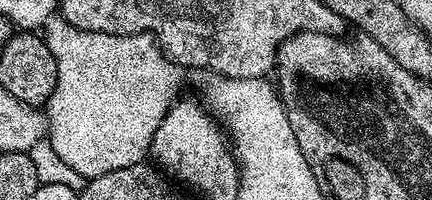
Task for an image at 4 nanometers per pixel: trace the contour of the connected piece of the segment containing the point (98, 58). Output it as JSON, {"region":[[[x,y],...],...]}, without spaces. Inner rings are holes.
{"region":[[[52,16],[45,23],[45,41],[57,64],[57,84],[45,107],[49,141],[37,142],[29,151],[42,184],[53,184],[53,150],[87,180],[113,172],[121,164],[143,162],[151,149],[157,124],[180,97],[179,85],[185,74],[184,67],[164,56],[150,32],[106,34],[71,26],[71,38],[77,41],[71,42],[71,58],[67,58],[67,34],[64,33],[63,38],[55,34],[55,26],[66,22],[61,16]],[[78,38],[87,38],[87,42],[83,42],[83,46],[87,46],[83,54],[75,50],[75,46],[79,46]],[[147,54],[155,54],[155,58],[147,58]],[[170,62],[171,74],[167,74]],[[159,78],[163,78],[163,82],[159,82]]]}

